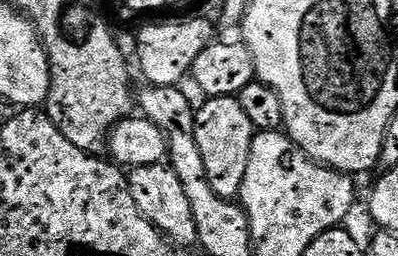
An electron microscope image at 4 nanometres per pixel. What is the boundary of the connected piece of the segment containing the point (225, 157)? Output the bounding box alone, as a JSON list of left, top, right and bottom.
[195,97,254,200]

